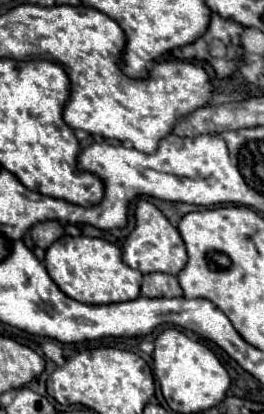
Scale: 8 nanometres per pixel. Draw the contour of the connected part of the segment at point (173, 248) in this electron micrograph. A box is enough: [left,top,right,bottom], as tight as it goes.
[123,199,187,275]

